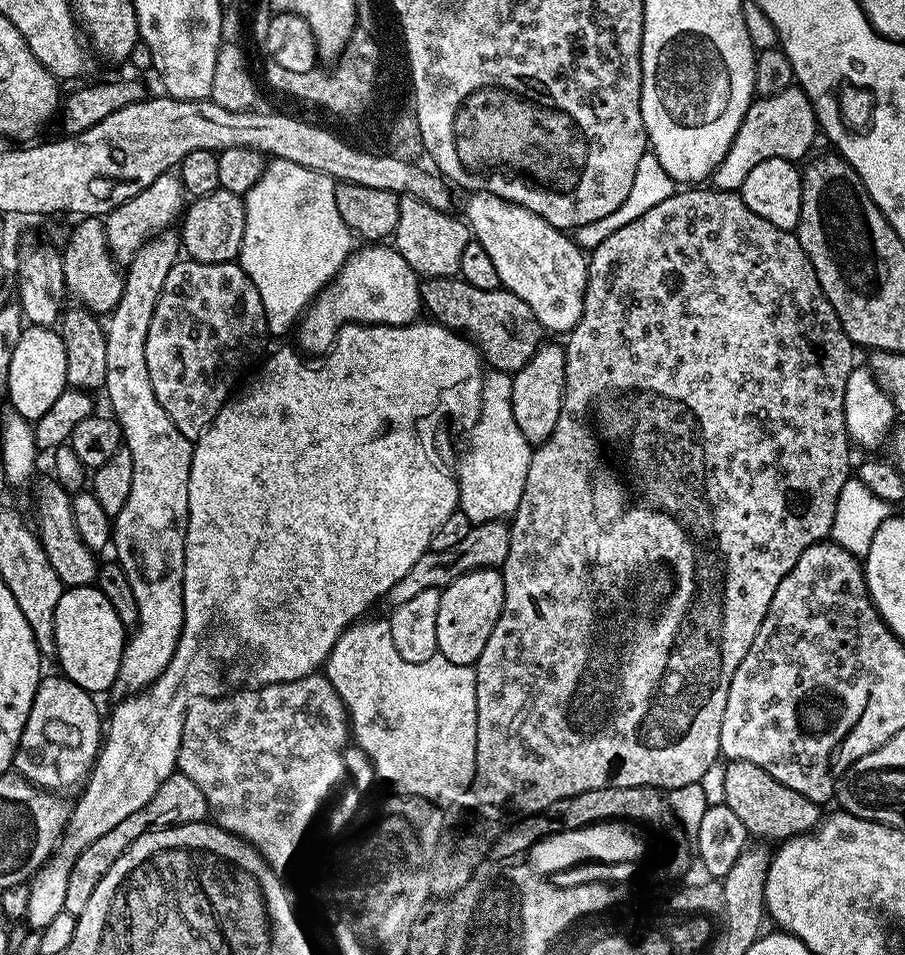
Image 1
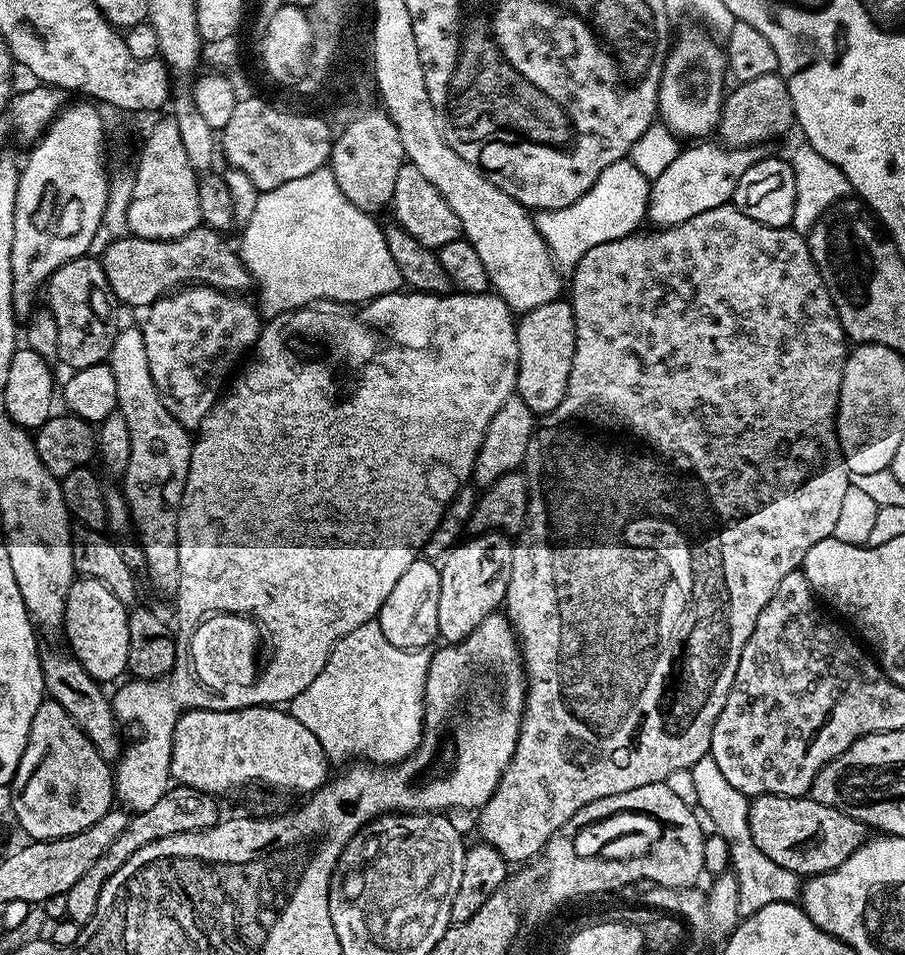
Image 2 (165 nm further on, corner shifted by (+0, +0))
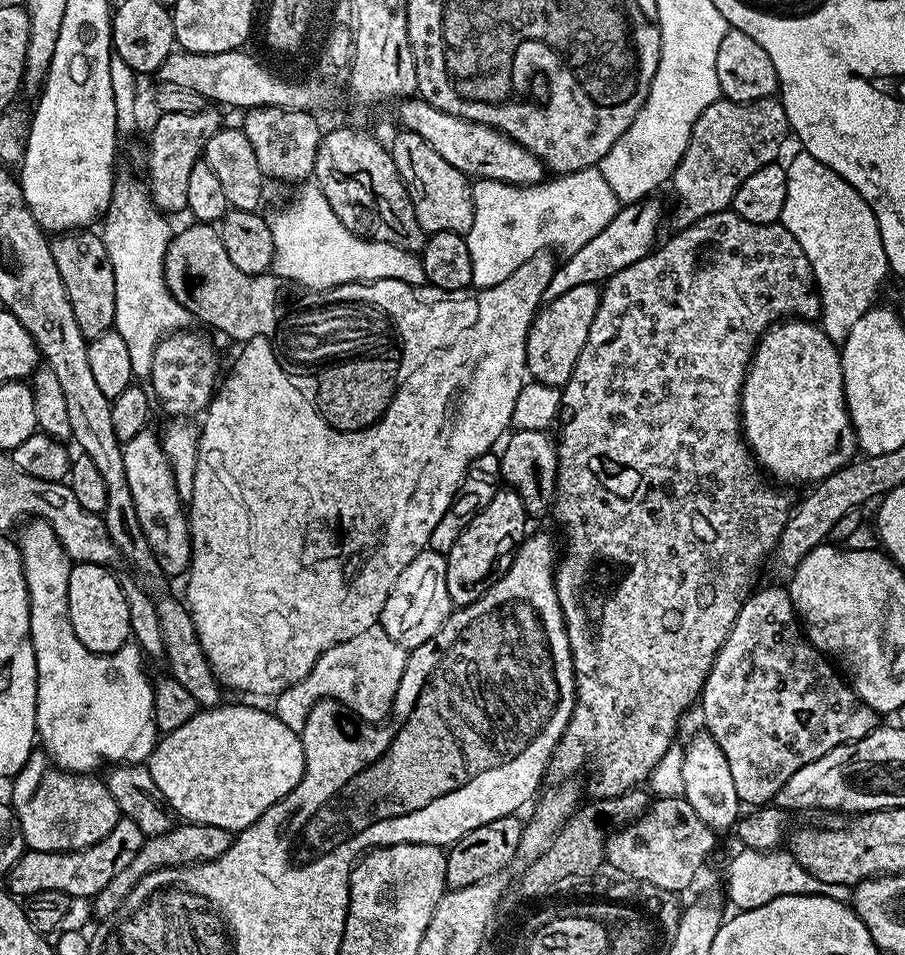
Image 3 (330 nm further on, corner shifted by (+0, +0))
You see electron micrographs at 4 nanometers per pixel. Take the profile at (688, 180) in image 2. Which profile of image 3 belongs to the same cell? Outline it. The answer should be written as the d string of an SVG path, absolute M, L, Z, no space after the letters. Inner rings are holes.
M656 198L640 201L639 204L630 204L621 207L611 222L599 234L594 234L582 250L571 253L568 260L559 265L556 273L550 278L550 286L546 286L544 300L549 301L566 294L566 290L574 290L574 286L583 284L599 285L613 276L618 270L638 262L649 252L653 251L656 240L656 227L660 224L660 204Z

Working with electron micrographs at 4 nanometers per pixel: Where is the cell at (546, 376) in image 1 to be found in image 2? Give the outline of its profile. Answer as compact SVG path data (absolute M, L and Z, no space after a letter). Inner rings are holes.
M567 299L546 302L534 310L523 313L516 326L518 338L518 374L515 395L535 414L553 412L566 394L570 366L574 362L576 323L572 306Z

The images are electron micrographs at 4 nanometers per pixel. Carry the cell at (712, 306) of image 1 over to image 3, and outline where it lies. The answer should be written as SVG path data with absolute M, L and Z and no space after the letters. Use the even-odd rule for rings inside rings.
M725 210L703 216L698 223L681 228L675 234L677 236L670 237L638 262L603 281L598 314L594 314L594 322L590 322L586 346L582 346L582 354L578 354L578 362L574 362L574 370L561 391L560 436L556 440L556 498L550 512L564 527L563 555L554 569L554 579L576 675L576 701L566 730L552 751L550 772L560 776L556 778L572 778L587 762L588 756L596 752L596 769L588 788L598 800L620 796L643 785L651 777L654 766L658 766L658 758L673 747L672 735L684 711L695 700L697 703L701 699L716 655L738 618L740 605L750 595L752 571L775 553L776 543L790 515L790 503L779 492L781 489L766 479L742 435L740 391L752 353L764 331L785 318L815 321L820 314L820 295L816 293L816 279L810 270L810 262L802 246L798 246L798 238L794 238L783 224L746 222L746 218L737 212Z

